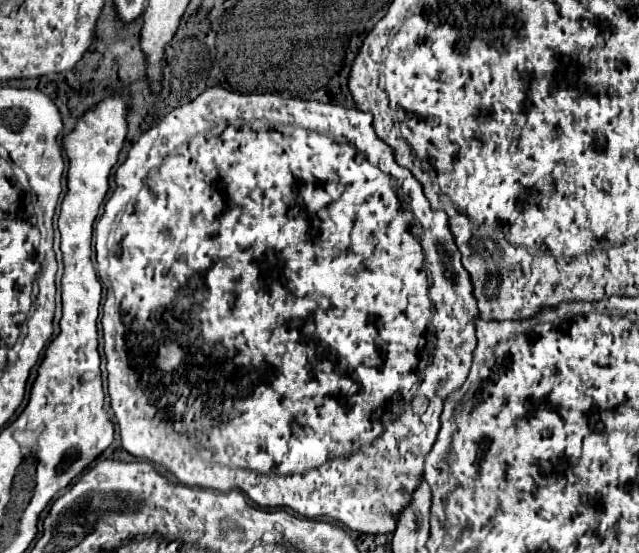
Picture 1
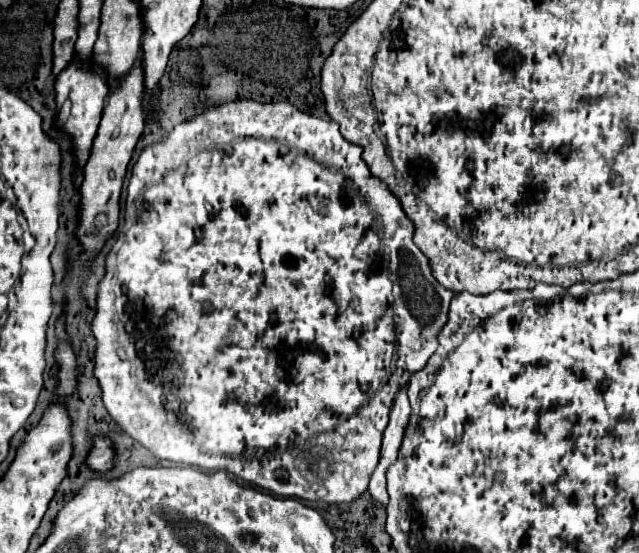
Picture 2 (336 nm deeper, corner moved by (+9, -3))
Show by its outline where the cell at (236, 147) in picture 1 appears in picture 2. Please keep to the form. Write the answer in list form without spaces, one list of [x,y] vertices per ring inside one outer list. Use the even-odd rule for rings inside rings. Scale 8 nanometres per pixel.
[[[236,100],[236,102],[228,102],[228,104],[220,104],[220,106],[210,106],[210,108],[206,108],[206,110],[202,110],[202,114],[196,114],[196,116],[194,116],[194,118],[190,118],[190,120],[186,120],[186,122],[182,122],[182,124],[176,124],[176,126],[174,126],[174,128],[172,128],[172,130],[170,130],[170,132],[168,132],[168,134],[166,134],[166,136],[164,136],[164,138],[162,138],[162,140],[160,140],[160,142],[154,142],[154,144],[148,144],[148,146],[146,146],[146,148],[144,148],[144,150],[142,150],[142,154],[140,154],[140,158],[138,158],[138,160],[136,160],[136,164],[134,164],[134,168],[132,168],[132,178],[130,178],[130,184],[128,184],[128,198],[126,198],[126,212],[124,212],[124,226],[122,226],[122,228],[120,228],[120,230],[118,230],[118,236],[116,236],[116,242],[114,242],[114,248],[112,248],[112,250],[110,250],[110,254],[108,254],[108,256],[106,256],[106,274],[104,274],[104,278],[102,278],[102,280],[100,280],[100,284],[98,284],[98,294],[96,294],[96,314],[94,314],[94,320],[92,320],[92,332],[94,332],[94,338],[96,338],[96,366],[94,366],[94,376],[96,376],[96,380],[98,380],[98,384],[100,384],[100,390],[102,390],[102,400],[104,400],[104,406],[106,406],[106,410],[108,410],[108,414],[110,414],[110,416],[112,416],[112,420],[114,420],[114,422],[116,422],[116,424],[118,424],[118,426],[120,426],[120,430],[122,430],[122,432],[126,432],[126,434],[130,434],[130,438],[134,438],[134,440],[136,440],[136,442],[140,442],[140,444],[142,444],[142,446],[144,446],[144,448],[146,448],[146,450],[150,450],[150,452],[152,452],[152,454],[154,454],[154,456],[156,456],[156,458],[160,458],[160,460],[170,460],[170,462],[178,462],[178,464],[188,464],[188,466],[200,466],[200,468],[202,468],[202,470],[208,470],[208,472],[216,472],[216,470],[226,470],[226,472],[228,472],[228,474],[232,474],[232,476],[236,476],[236,478],[238,478],[238,480],[242,480],[242,482],[246,482],[246,484],[248,484],[248,486],[256,486],[256,488],[260,488],[260,490],[264,490],[264,492],[270,492],[270,494],[276,494],[276,496],[284,496],[284,498],[302,498],[302,500],[316,500],[316,502],[318,502],[318,500],[322,500],[322,502],[326,502],[326,504],[350,504],[350,502],[354,502],[354,500],[358,500],[358,498],[360,498],[360,496],[362,496],[362,494],[364,494],[364,492],[366,492],[366,490],[368,490],[368,482],[370,482],[370,474],[374,474],[374,466],[378,466],[378,456],[380,456],[380,446],[382,446],[382,434],[384,434],[384,428],[386,428],[386,422],[388,422],[388,416],[390,416],[390,406],[392,406],[392,402],[394,402],[394,394],[398,394],[398,390],[402,390],[402,386],[408,386],[408,382],[410,382],[410,378],[412,378],[412,374],[416,374],[416,372],[418,372],[418,370],[422,370],[422,368],[424,368],[424,366],[426,366],[426,362],[428,362],[428,358],[430,358],[430,356],[432,356],[432,354],[434,354],[434,352],[436,352],[436,348],[438,348],[438,334],[440,334],[440,330],[442,330],[442,326],[444,326],[444,322],[446,322],[446,318],[448,318],[448,310],[450,310],[450,302],[452,302],[452,298],[454,298],[454,294],[452,294],[452,292],[450,292],[450,290],[446,290],[446,288],[444,288],[444,286],[442,286],[442,284],[440,284],[440,282],[438,282],[438,280],[434,280],[434,276],[432,276],[432,270],[430,270],[430,262],[428,262],[428,258],[426,258],[426,256],[424,256],[424,254],[422,254],[422,252],[420,252],[420,248],[418,248],[418,246],[412,246],[412,244],[414,244],[414,242],[412,242],[412,236],[414,236],[414,224],[412,224],[412,220],[410,220],[410,218],[408,218],[408,216],[406,216],[406,214],[404,214],[404,210],[402,210],[402,206],[400,206],[400,202],[398,202],[398,198],[396,198],[396,196],[394,196],[394,194],[392,194],[392,192],[390,192],[390,190],[388,190],[388,186],[386,186],[386,182],[382,182],[382,180],[380,180],[380,178],[376,178],[376,176],[372,176],[372,172],[370,172],[370,170],[368,170],[368,166],[366,166],[366,162],[364,162],[364,160],[362,160],[362,148],[360,148],[360,146],[356,146],[356,144],[350,144],[350,142],[348,142],[348,140],[344,140],[344,138],[342,138],[342,134],[340,134],[340,130],[338,130],[338,124],[336,124],[336,122],[332,122],[332,120],[328,120],[328,122],[326,122],[326,120],[322,120],[322,118],[316,118],[316,116],[310,116],[310,114],[304,114],[304,112],[302,112],[302,110],[298,110],[298,108],[294,108],[294,110],[292,110],[292,108],[294,108],[294,106],[292,106],[292,104],[288,104],[288,102],[276,102],[276,104],[258,104],[258,102],[256,102],[256,100]],[[244,136],[254,136],[254,138],[244,138]],[[274,138],[278,138],[278,140],[282,140],[282,142],[274,142]],[[232,140],[234,140],[234,142],[232,142]],[[226,142],[228,142],[228,144],[226,144]],[[286,142],[288,142],[288,144],[290,144],[290,146],[286,146]],[[214,144],[226,144],[226,146],[214,146]],[[208,146],[210,146],[210,150],[204,150],[204,148],[208,148]],[[292,146],[294,146],[294,148],[296,148],[296,150],[294,150],[294,148],[292,148]],[[302,152],[314,152],[314,156],[326,156],[326,166],[322,166],[322,164],[320,164],[320,162],[314,162],[314,158],[310,158],[310,154],[302,154]],[[330,168],[334,168],[334,170],[330,170]],[[338,170],[340,170],[340,172],[342,172],[342,174],[338,174]],[[344,174],[346,174],[346,176],[348,176],[348,178],[346,178],[346,176],[344,176]],[[362,194],[374,194],[374,206],[372,206],[372,202],[370,202],[370,200],[368,200],[368,196],[366,196],[366,198],[362,198]],[[366,200],[368,200],[368,206],[366,206]],[[376,212],[378,212],[378,214],[376,214]],[[374,214],[376,214],[376,220],[378,220],[378,224],[380,224],[380,228],[382,228],[382,238],[378,238],[378,230],[374,230]],[[394,240],[396,240],[396,244],[408,244],[408,246],[406,246],[406,248],[410,248],[410,252],[408,252],[408,254],[386,254],[386,248],[388,248],[388,250],[390,250],[390,248],[392,248],[392,246],[394,246]],[[380,242],[382,242],[382,248],[380,248]],[[412,248],[416,248],[416,252],[414,252],[414,250],[412,250]],[[382,250],[384,250],[384,254],[386,254],[386,256],[390,256],[390,262],[392,262],[392,264],[390,264],[390,278],[392,278],[392,282],[394,282],[394,290],[392,290],[392,282],[390,282],[390,278],[388,278],[388,274],[386,274],[386,262],[382,262]],[[114,280],[116,280],[116,282],[118,282],[118,286],[120,286],[120,290],[116,290],[116,288],[118,288],[118,286],[112,286],[112,282],[114,282]],[[390,290],[392,290],[392,294],[394,294],[394,304],[392,304],[392,308],[394,308],[394,310],[390,310]],[[394,320],[396,320],[396,338],[398,338],[398,348],[396,348],[396,338],[394,338]],[[174,378],[178,378],[178,380],[174,380]],[[386,378],[388,378],[388,382],[386,382]],[[384,384],[386,384],[386,386],[384,386]],[[164,386],[166,386],[166,392],[164,392]],[[380,386],[382,386],[382,390],[380,390]],[[376,392],[378,392],[378,394],[376,394]],[[372,396],[374,396],[374,398],[372,398]],[[368,400],[370,400],[370,402],[368,402]],[[362,402],[366,402],[366,406],[362,406]],[[358,406],[362,406],[362,408],[360,408],[360,410],[358,410]],[[348,416],[350,416],[350,418],[348,418]],[[320,458],[324,458],[324,460],[320,460]]]

